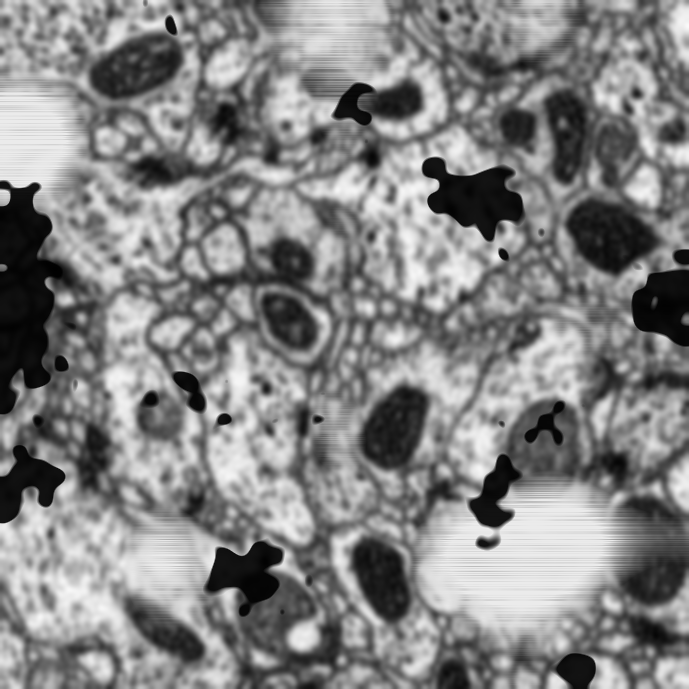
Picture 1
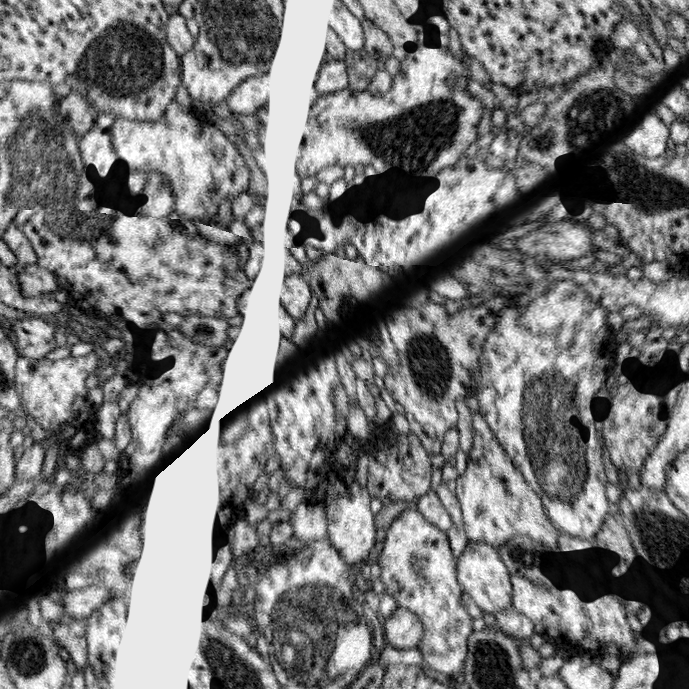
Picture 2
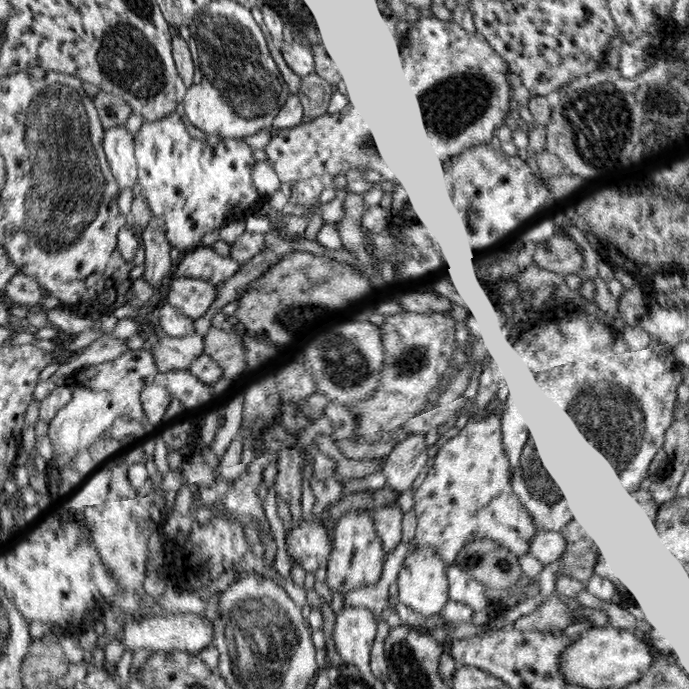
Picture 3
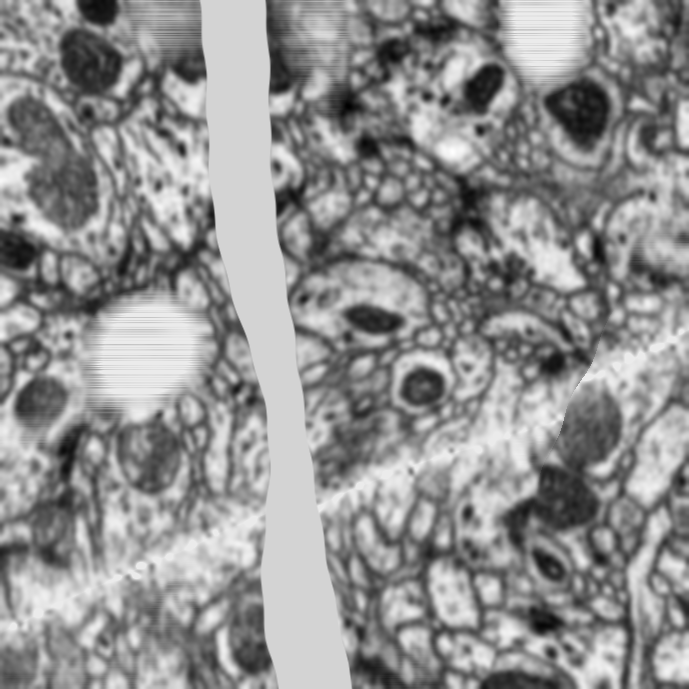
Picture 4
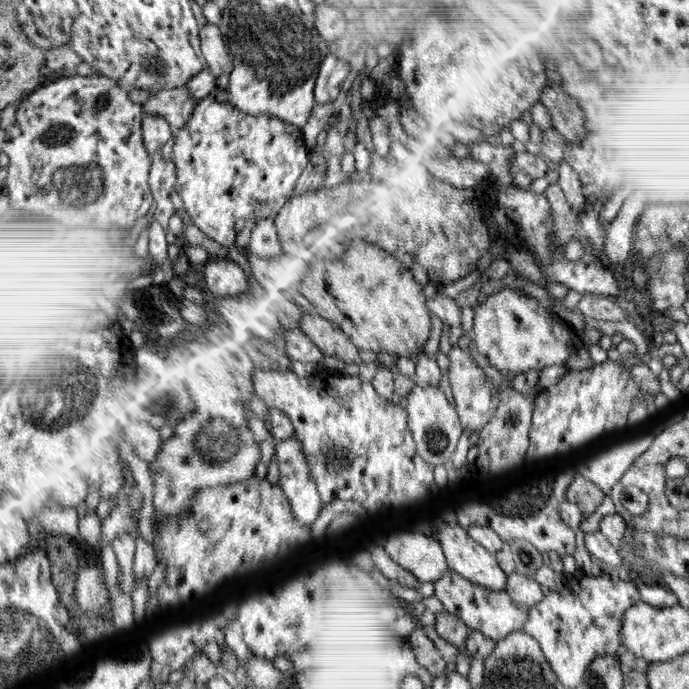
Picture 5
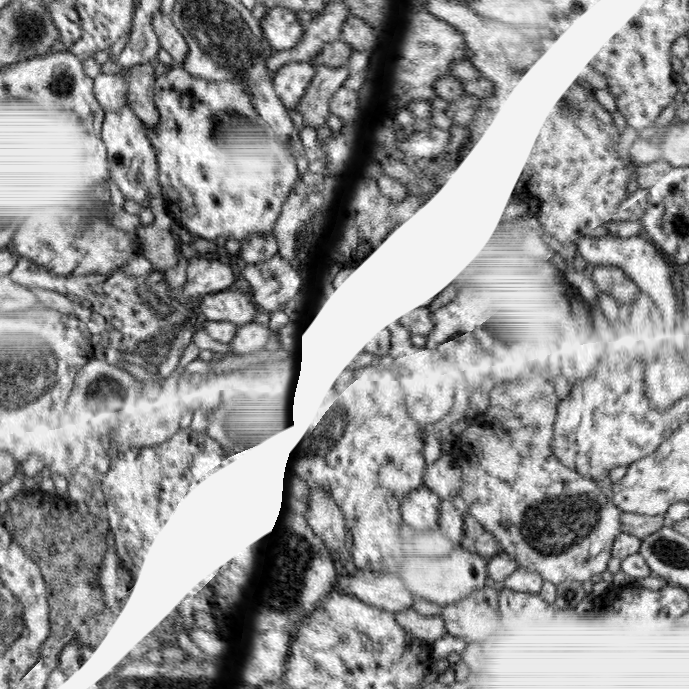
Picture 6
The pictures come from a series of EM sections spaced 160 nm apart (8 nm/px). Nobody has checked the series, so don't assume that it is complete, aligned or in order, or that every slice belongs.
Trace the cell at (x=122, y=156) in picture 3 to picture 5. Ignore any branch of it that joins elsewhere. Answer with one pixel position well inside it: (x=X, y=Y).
(x=156, y=131)

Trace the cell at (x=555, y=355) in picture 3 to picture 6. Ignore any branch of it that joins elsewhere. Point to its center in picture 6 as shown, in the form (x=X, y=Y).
(x=609, y=426)

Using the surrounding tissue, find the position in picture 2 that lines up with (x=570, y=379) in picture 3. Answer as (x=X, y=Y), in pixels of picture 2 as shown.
(x=522, y=376)

